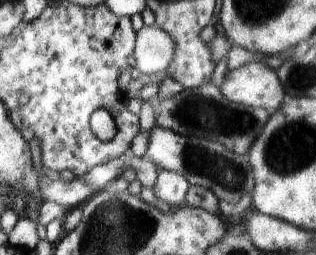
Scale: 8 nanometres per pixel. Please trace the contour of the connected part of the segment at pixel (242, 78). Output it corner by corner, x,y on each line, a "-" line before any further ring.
261,61
244,63
228,71
219,89
233,103
265,108
270,114
282,106
286,93
278,72

